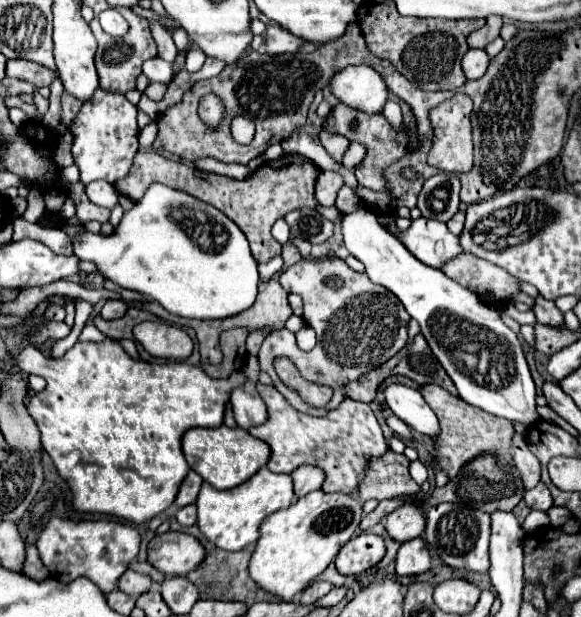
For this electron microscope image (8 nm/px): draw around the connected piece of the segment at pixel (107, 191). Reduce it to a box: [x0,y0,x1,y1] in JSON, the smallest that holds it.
[86,181,120,209]

